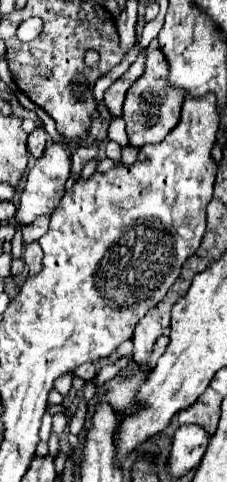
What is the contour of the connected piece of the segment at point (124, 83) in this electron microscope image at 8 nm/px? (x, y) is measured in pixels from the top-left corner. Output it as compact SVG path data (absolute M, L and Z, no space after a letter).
M146 48L140 50L136 62L106 90L104 94L104 102L110 110L112 116L120 116L122 114L122 104L124 104L124 96L128 92L128 88L142 76L142 70L144 70L144 64L146 64Z

